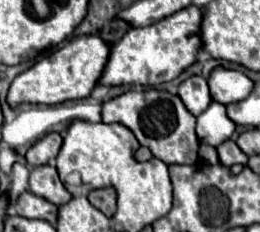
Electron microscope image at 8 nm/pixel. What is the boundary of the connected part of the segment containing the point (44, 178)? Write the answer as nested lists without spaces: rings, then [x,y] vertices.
[[[50,164],[32,168],[32,172],[30,172],[30,192],[46,198],[48,202],[52,202],[56,206],[68,204],[72,200],[72,194],[64,188],[64,184],[58,178],[56,168],[50,166]]]

